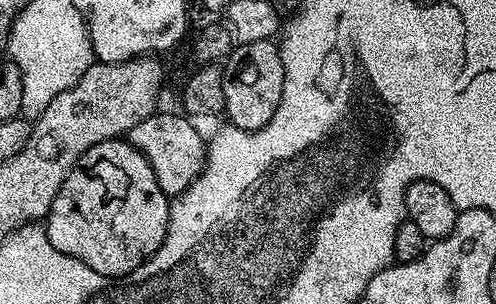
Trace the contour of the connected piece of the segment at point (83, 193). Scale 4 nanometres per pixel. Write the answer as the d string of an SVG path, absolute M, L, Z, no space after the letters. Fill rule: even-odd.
M118 137L81 156L63 181L43 230L55 249L83 261L100 275L120 277L141 266L143 256L165 238L170 206L170 196L159 185L147 157Z

